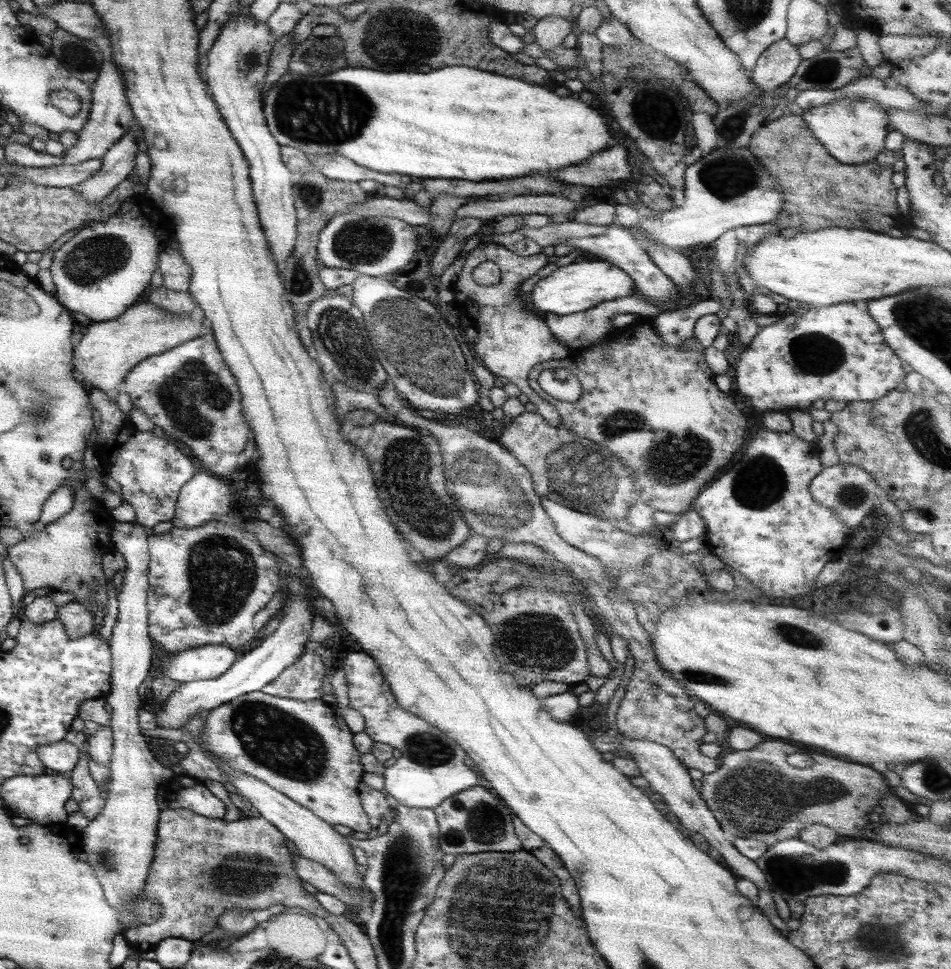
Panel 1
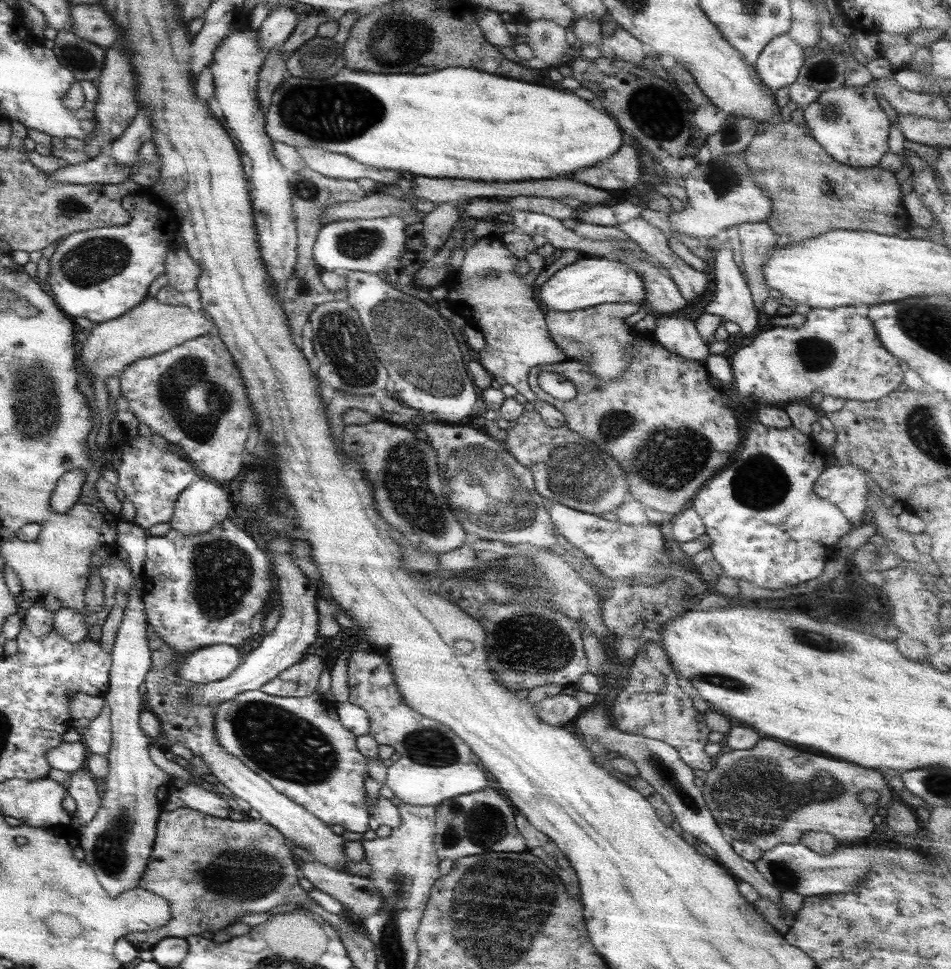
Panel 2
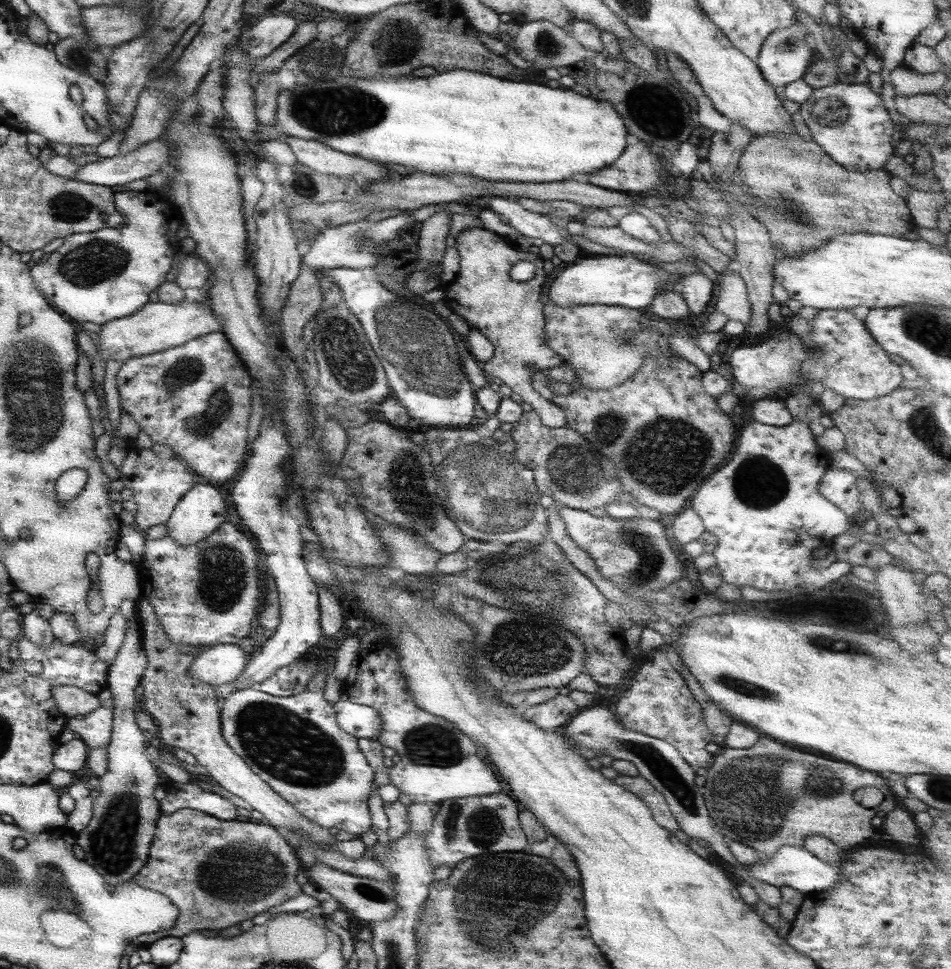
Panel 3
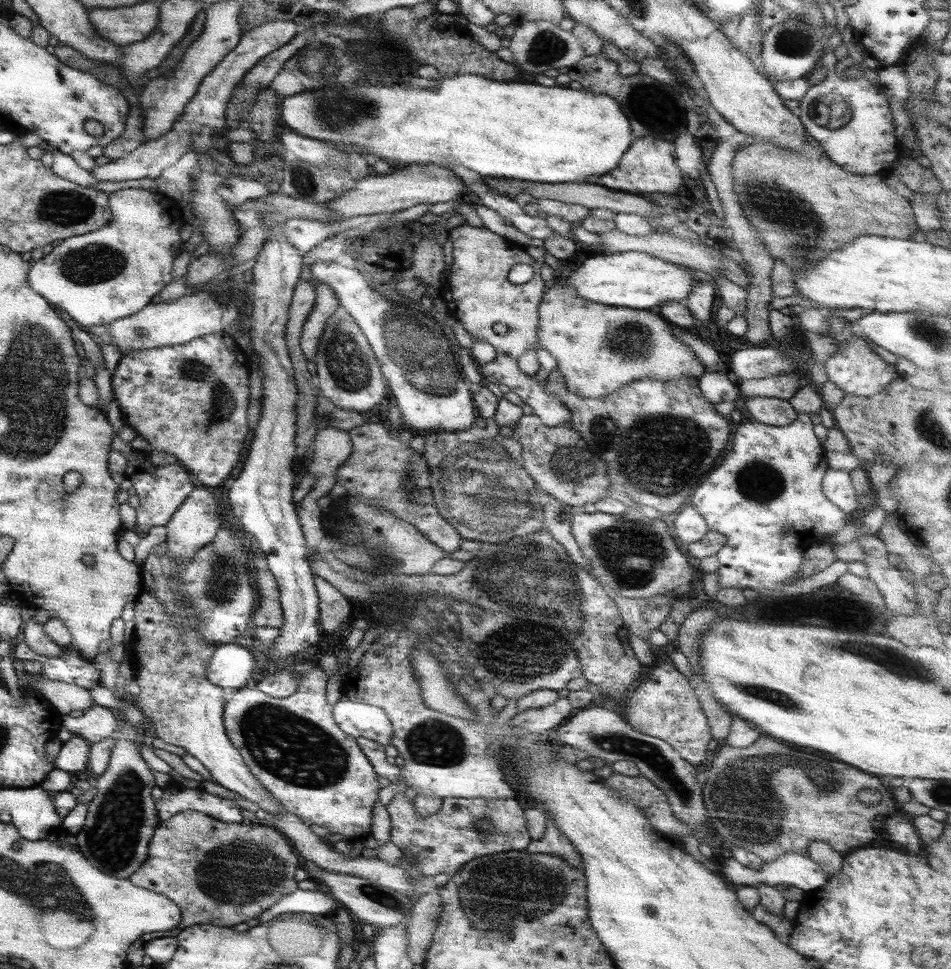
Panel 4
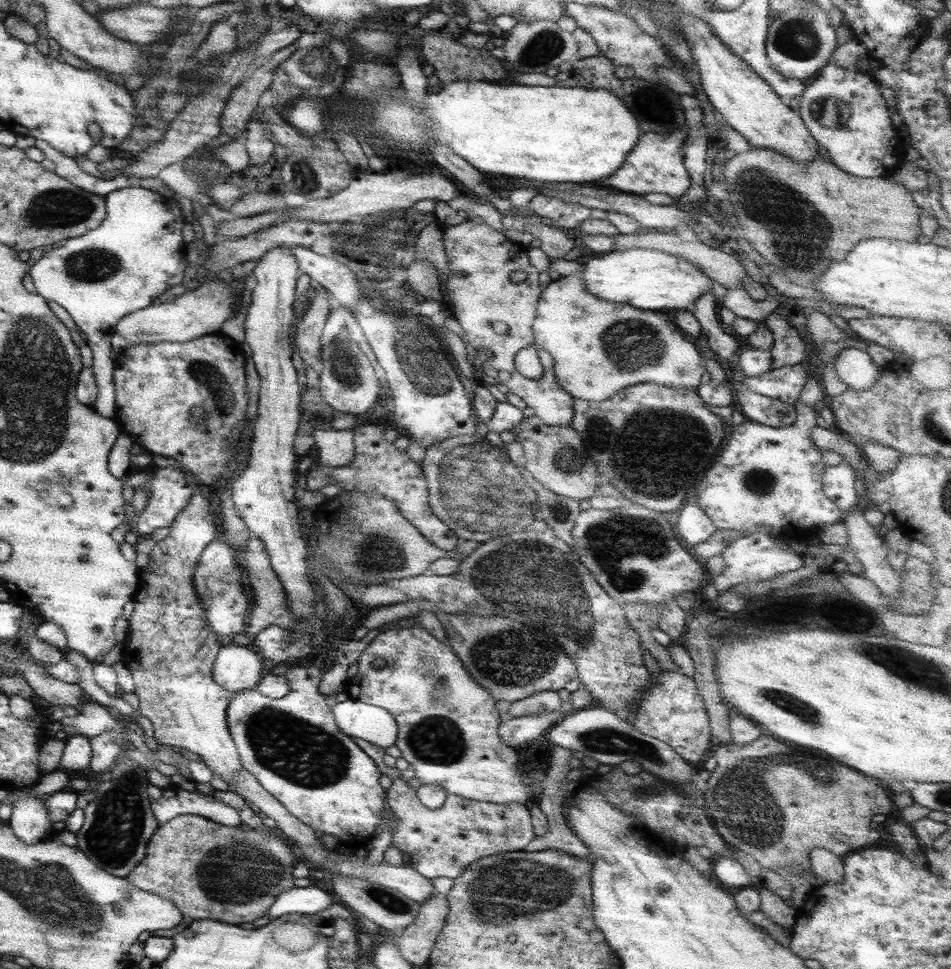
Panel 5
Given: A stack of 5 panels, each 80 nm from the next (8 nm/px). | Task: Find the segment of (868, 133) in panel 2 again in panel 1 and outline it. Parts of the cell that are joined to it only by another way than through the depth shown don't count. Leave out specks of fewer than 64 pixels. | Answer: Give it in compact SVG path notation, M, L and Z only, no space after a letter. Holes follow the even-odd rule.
M835 99L804 110L800 117L813 138L841 164L859 165L871 162L884 150L888 118L885 110L873 101Z

